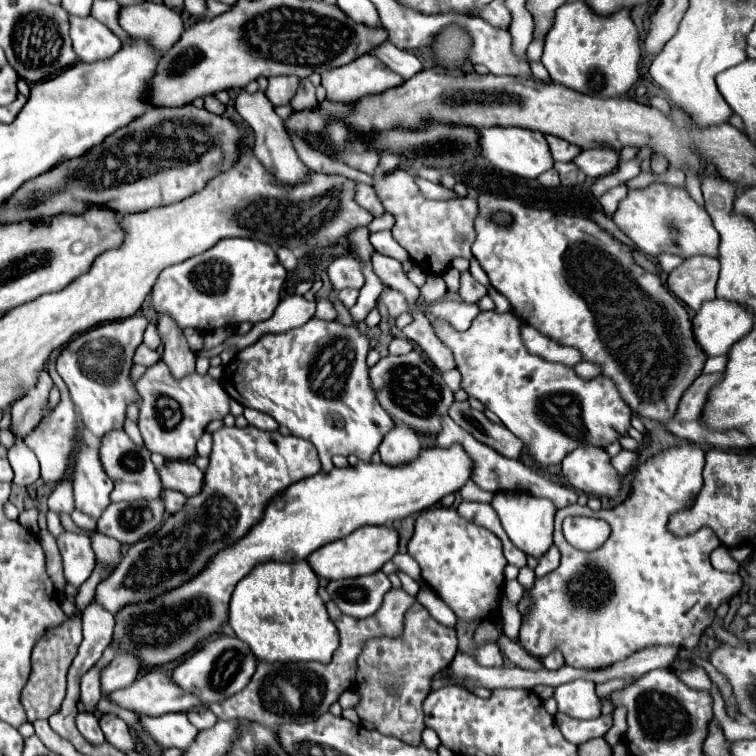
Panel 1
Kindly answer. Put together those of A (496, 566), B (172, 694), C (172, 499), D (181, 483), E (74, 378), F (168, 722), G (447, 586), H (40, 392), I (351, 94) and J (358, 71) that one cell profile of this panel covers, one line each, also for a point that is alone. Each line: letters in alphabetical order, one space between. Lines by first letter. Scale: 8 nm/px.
A G
B
C
D
E
F
H
I J

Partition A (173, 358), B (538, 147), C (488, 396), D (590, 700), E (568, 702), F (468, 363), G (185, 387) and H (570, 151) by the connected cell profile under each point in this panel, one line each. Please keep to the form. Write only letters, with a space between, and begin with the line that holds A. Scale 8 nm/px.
A
B
C F
D E
G
H

